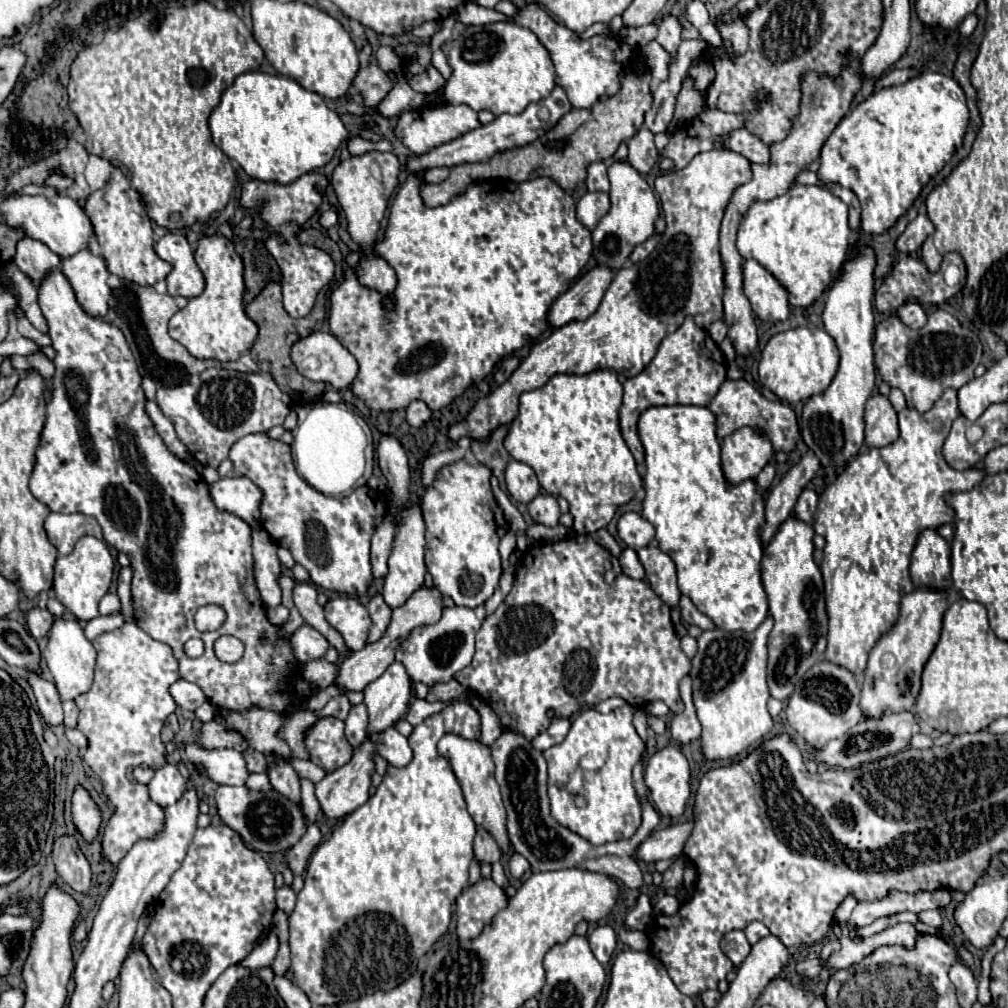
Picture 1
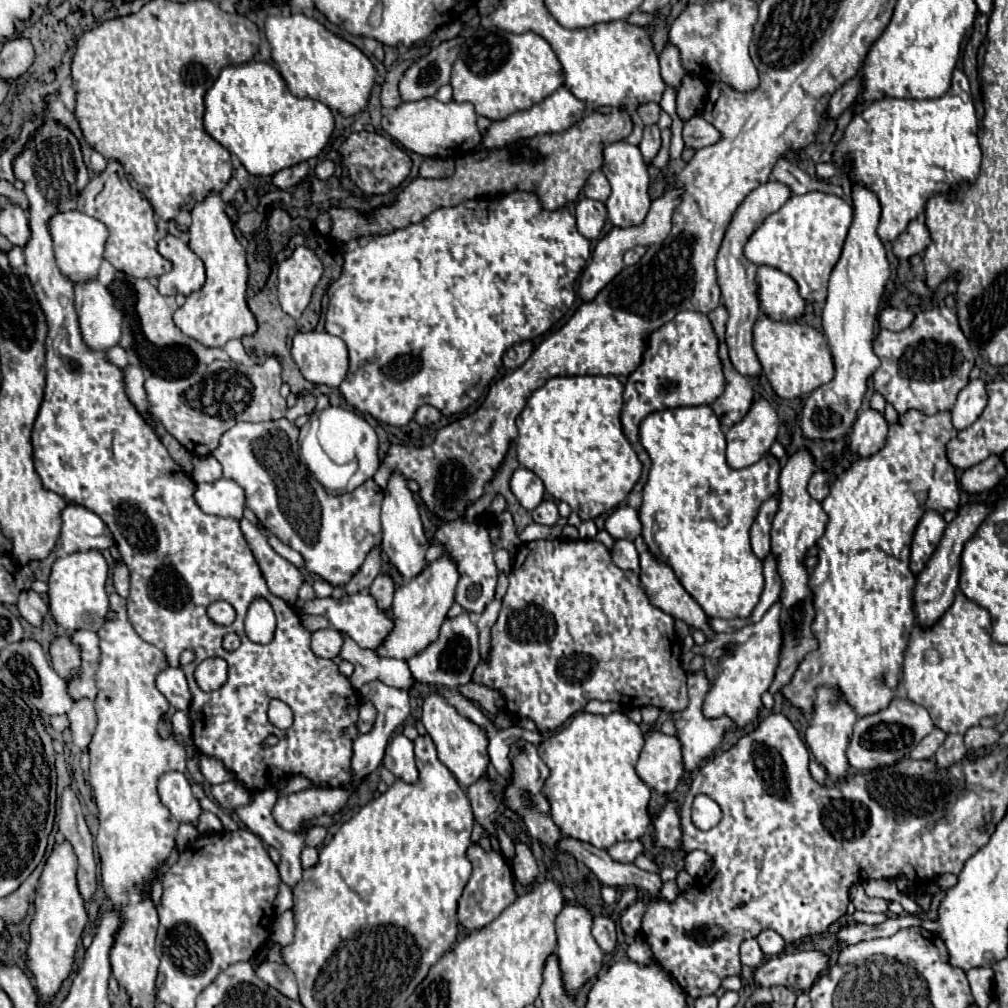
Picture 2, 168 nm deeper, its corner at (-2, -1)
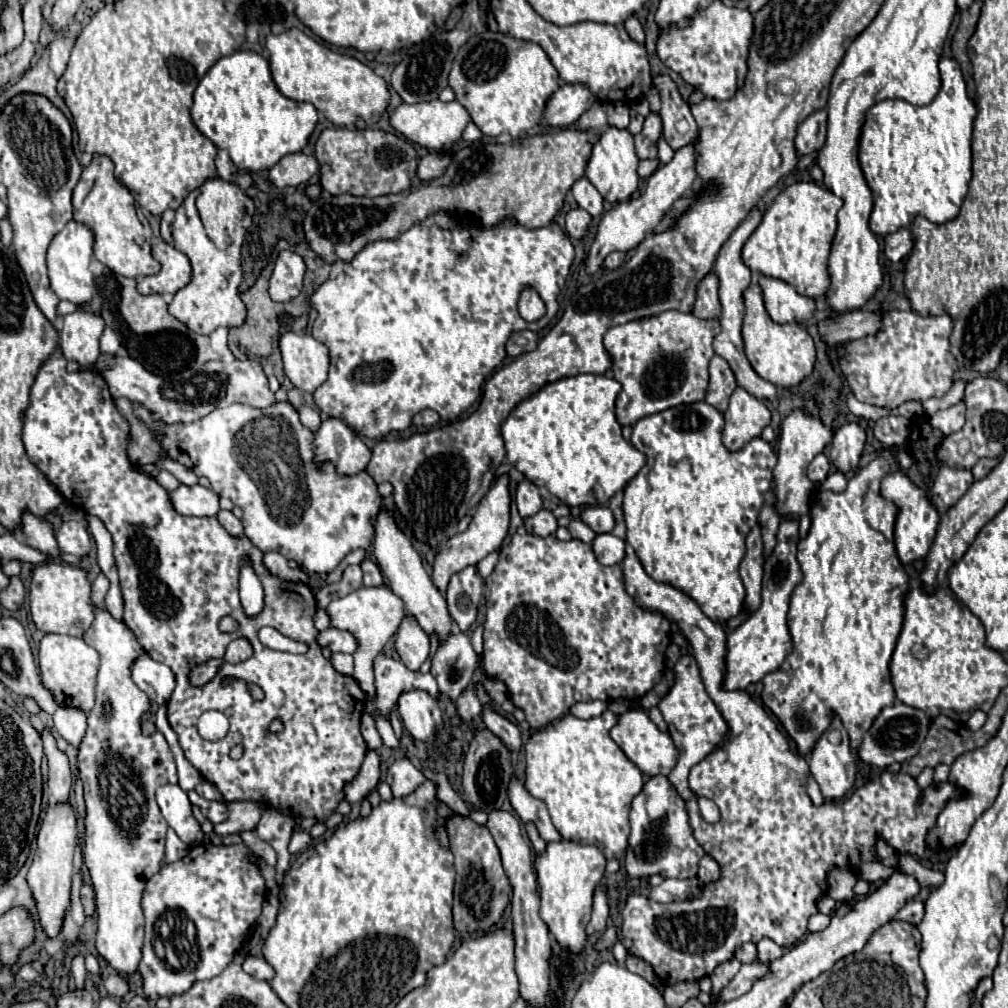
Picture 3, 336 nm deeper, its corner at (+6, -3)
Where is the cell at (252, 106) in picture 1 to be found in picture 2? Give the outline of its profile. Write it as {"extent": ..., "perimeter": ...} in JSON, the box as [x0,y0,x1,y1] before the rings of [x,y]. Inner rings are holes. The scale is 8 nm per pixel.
{"extent":[204,60,334,176],"perimeter":[[[256,60],[224,68],[218,80],[212,84],[212,88],[206,92],[204,104],[206,104],[204,112],[206,132],[216,142],[220,142],[230,154],[236,154],[242,166],[254,176],[274,176],[284,168],[292,168],[300,162],[316,158],[324,150],[334,132],[334,116],[326,104],[294,96],[288,90],[284,78],[278,74],[278,70],[274,70],[270,64]]]}

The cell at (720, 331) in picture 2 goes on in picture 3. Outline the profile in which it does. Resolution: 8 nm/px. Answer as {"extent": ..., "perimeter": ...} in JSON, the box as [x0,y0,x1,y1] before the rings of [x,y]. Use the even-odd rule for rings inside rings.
{"extent":[692,270,722,318],"perimeter":[[[712,270],[710,274],[706,274],[706,278],[702,278],[702,282],[698,282],[698,290],[696,290],[696,302],[694,302],[694,310],[692,314],[698,318],[718,318],[722,312],[720,300],[718,300],[718,276]]]}

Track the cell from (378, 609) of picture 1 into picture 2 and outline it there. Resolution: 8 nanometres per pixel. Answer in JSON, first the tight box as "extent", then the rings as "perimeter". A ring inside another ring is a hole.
{"extent":[370,574,394,612],"perimeter":[[[380,574],[370,586],[370,594],[374,596],[378,608],[388,612],[392,606],[392,598],[394,598],[394,580],[388,574]]]}

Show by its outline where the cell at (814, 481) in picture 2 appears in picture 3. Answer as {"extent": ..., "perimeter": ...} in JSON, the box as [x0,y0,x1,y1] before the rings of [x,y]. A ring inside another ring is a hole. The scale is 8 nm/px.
{"extent":[808,454,830,484],"perimeter":[[[818,454],[808,466],[808,478],[816,484],[820,484],[828,476],[828,472],[830,472],[830,462],[824,454]]]}

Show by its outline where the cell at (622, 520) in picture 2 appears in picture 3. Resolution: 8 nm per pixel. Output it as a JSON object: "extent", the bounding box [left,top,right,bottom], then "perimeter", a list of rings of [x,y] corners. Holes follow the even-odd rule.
{"extent":[580,506,614,534],"perimeter":[[[590,506],[590,508],[582,510],[580,520],[586,522],[596,534],[614,530],[614,516],[612,516],[610,508],[606,508],[606,506]]]}

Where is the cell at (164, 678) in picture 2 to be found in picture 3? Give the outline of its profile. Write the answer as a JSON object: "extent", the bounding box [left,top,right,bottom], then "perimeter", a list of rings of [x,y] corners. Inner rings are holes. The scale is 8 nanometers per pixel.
{"extent":[130,654,174,704],"perimeter":[[[142,654],[142,658],[136,658],[130,666],[132,680],[136,686],[156,704],[166,704],[168,696],[174,690],[174,674],[172,670],[162,664],[152,660],[148,654]]]}

